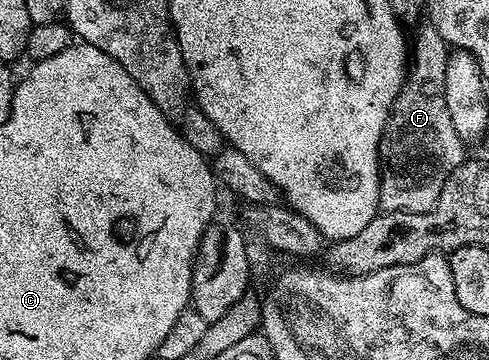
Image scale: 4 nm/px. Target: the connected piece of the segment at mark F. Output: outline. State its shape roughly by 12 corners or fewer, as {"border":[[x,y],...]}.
{"border":[[414,25],[379,143],[383,212],[427,213],[467,158],[445,99],[450,47]]}

